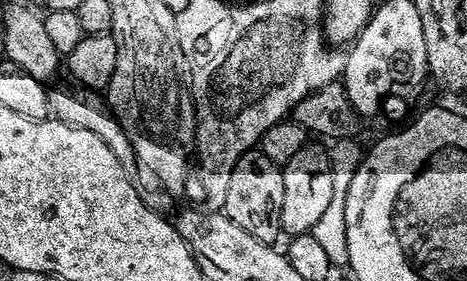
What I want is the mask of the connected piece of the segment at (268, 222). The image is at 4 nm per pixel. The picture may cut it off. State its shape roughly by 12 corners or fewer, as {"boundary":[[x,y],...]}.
{"boundary":[[261,151],[235,160],[222,212],[253,239],[281,233],[283,171]]}

